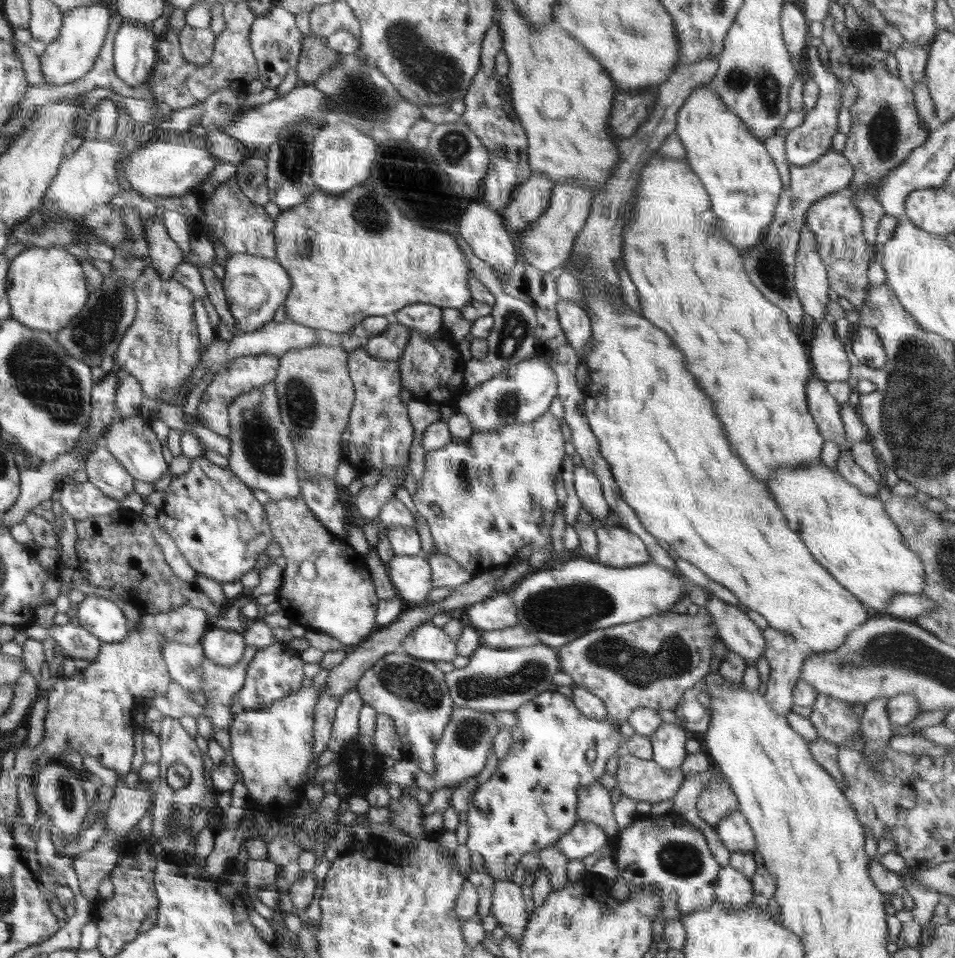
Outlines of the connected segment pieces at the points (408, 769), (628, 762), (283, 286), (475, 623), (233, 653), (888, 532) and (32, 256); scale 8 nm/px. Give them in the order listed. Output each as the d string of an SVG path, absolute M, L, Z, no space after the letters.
M454 706L450 722L446 725L442 738L438 741L434 753L435 772L426 774L414 761L401 759L395 761L392 767L382 769L383 782L394 782L402 787L422 787L428 791L440 787L452 786L478 774L487 764L489 748L499 731L499 724L490 712L479 712Z
M621 753L616 770L618 790L637 802L662 802L673 798L686 778L679 768L662 768L653 760Z
M244 253L230 255L225 265L222 289L228 301L229 313L240 332L252 332L273 320L274 313L292 288L287 270L275 258L262 258Z
M496 590L481 602L466 608L466 624L479 632L502 630L517 624L517 608L507 592Z
M220 628L210 629L201 638L203 653L220 666L234 666L241 661L245 638L238 632L230 632Z
M823 462L800 468L778 468L767 484L790 530L802 539L816 562L860 602L872 607L878 614L887 614L885 608L896 594L921 594L927 579L922 561L915 552L906 548L901 532L894 521L890 520L879 496L864 494Z
M64 246L32 247L15 256L7 270L10 316L20 324L56 334L85 308L87 290L80 262Z

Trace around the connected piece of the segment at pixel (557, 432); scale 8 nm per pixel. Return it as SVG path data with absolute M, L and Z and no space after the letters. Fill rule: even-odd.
M546 411L532 423L504 425L502 429L492 430L492 432L472 432L472 435L468 438L466 443L452 442L451 444L444 446L444 448L432 450L432 452L425 454L426 470L424 470L422 480L417 482L418 488L416 488L416 492L412 494L414 507L427 520L433 538L432 550L429 552L429 555L422 554L424 558L428 560L430 555L439 552L456 561L464 571L479 576L484 573L491 573L493 570L500 569L500 567L508 566L518 556L520 550L522 550L524 546L532 546L533 550L548 548L551 551L552 556L553 550L550 530L552 530L552 524L554 524L553 518L557 511L555 485L558 478L561 477L562 463L565 457L567 457L567 455L565 453L565 441L561 432L561 426L559 420L550 411ZM430 504L438 505L442 512L440 512L440 514L434 514L434 512L430 510Z

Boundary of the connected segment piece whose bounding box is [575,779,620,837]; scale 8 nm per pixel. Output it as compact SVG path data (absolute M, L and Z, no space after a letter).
M600 779L577 790L576 814L580 821L592 822L605 830L608 837L617 835L620 830L610 799L611 792L600 783Z

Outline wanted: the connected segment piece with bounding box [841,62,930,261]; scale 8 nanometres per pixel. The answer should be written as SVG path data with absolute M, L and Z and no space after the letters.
M876 62L876 66L862 70L862 72L852 72L849 80L850 84L856 87L858 98L849 108L852 127L847 133L846 144L841 153L854 169L848 193L861 212L864 239L872 248L869 260L874 261L878 249L876 229L885 212L873 195L873 188L883 176L886 176L886 173L904 162L914 148L924 144L930 127L921 121L913 93L904 87L900 77L890 73L888 65L884 62Z

